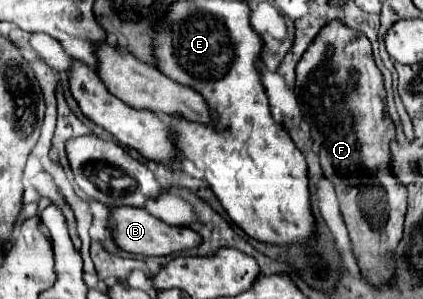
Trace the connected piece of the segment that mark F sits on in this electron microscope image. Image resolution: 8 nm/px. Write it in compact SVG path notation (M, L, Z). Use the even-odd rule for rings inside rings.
M330 22L322 28L322 32L314 38L314 44L308 46L306 54L296 66L296 84L294 92L302 110L302 118L310 126L312 140L320 146L320 166L328 180L334 182L340 212L344 216L350 240L354 244L354 254L362 268L362 274L370 282L388 282L392 278L392 250L402 238L404 228L404 214L406 214L406 186L402 186L390 168L390 144L394 138L394 124L392 120L384 120L384 80L380 70L372 58L370 40L340 24Z

